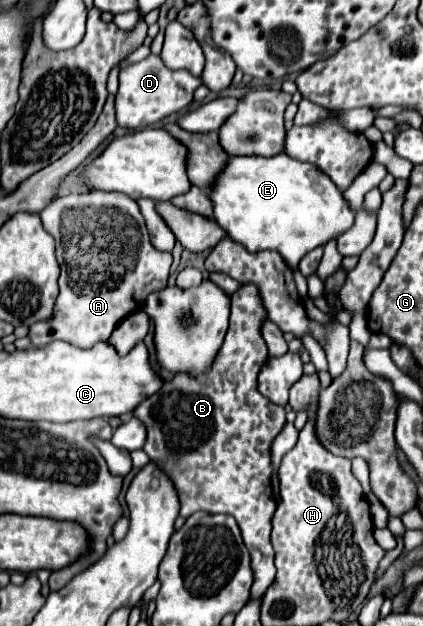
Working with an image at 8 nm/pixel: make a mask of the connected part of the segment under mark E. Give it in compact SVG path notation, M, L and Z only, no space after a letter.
M287 154L273 158L233 156L211 188L215 220L249 252L277 250L295 270L299 260L327 240L337 240L355 222L355 210L319 168Z

